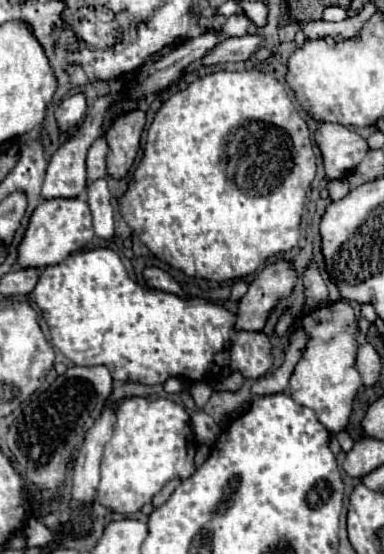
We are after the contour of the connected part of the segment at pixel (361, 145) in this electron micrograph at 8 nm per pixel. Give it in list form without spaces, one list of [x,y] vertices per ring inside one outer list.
[[[322,123],[316,131],[316,143],[322,151],[328,179],[344,179],[368,151],[368,143],[360,135],[336,123]]]

